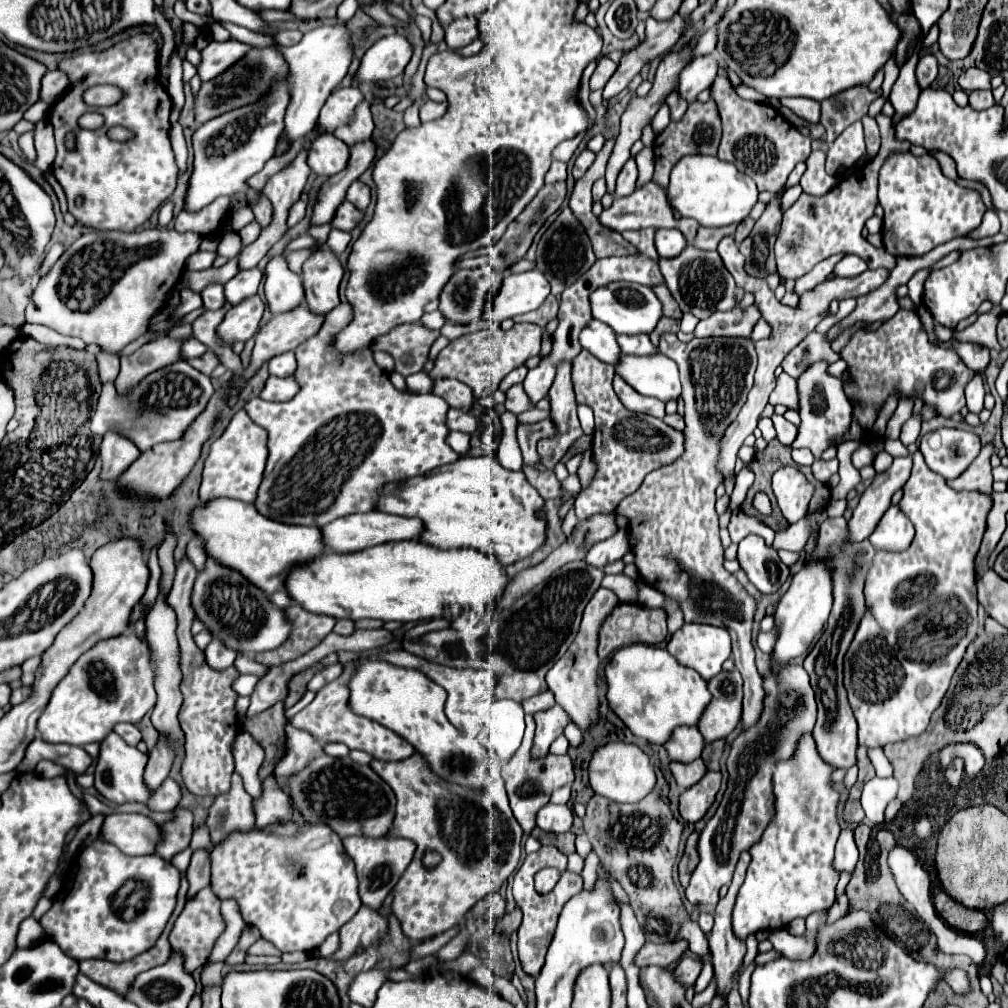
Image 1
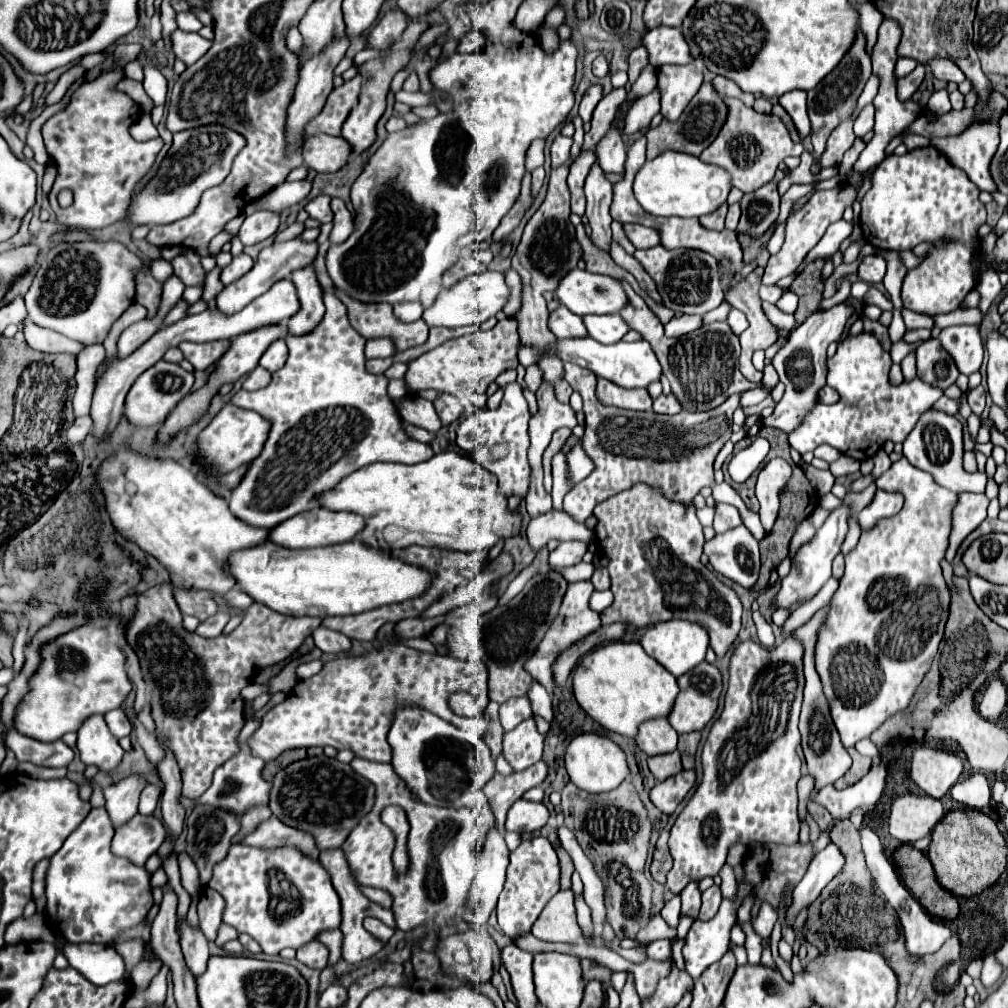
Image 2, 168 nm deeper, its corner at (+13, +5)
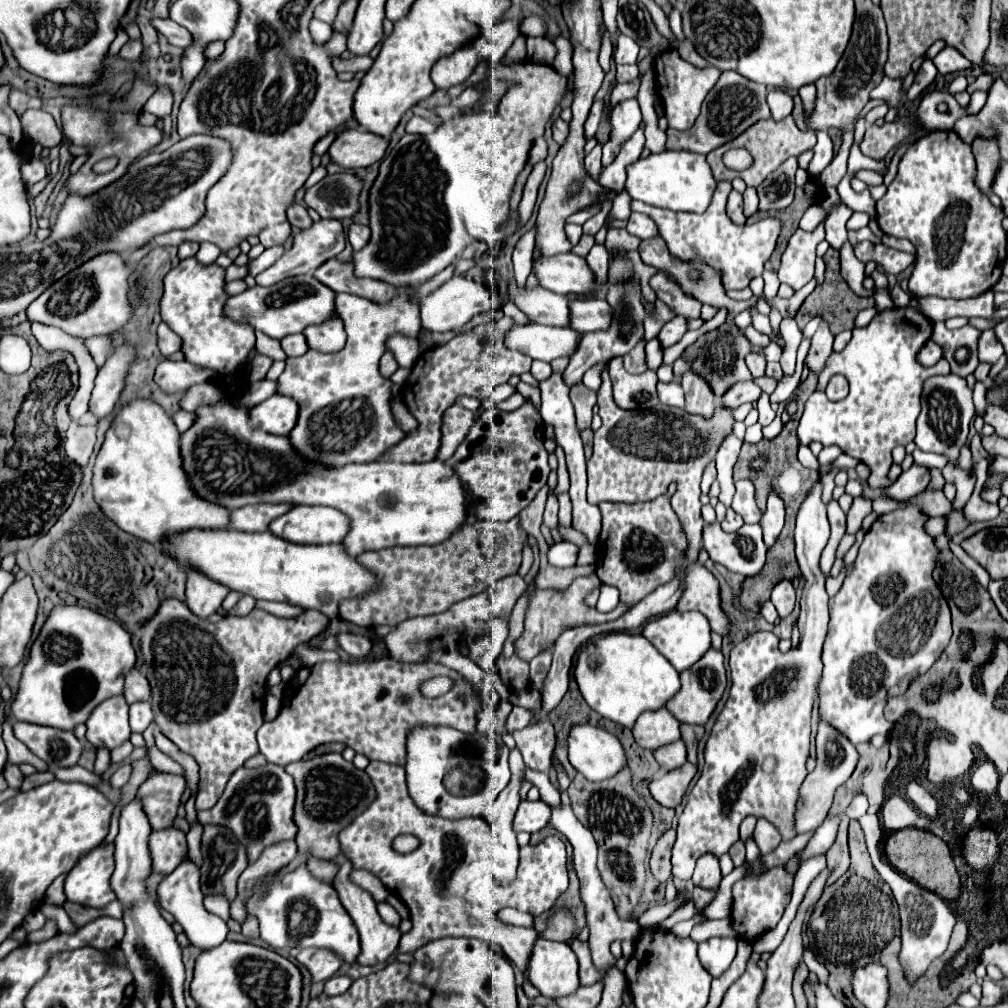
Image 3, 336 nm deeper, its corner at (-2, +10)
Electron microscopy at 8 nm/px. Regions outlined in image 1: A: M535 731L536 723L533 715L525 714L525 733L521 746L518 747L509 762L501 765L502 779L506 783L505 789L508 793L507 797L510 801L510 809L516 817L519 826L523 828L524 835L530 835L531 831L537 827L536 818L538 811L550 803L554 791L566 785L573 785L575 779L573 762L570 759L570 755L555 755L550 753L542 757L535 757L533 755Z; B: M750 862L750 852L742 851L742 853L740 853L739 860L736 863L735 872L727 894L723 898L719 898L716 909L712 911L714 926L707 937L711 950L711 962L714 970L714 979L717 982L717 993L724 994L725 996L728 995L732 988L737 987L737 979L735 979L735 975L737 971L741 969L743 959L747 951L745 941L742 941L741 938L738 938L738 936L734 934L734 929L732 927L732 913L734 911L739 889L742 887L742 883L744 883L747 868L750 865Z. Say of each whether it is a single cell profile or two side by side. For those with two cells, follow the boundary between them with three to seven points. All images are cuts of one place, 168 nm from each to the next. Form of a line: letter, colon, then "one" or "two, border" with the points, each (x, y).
A: one
B: one

